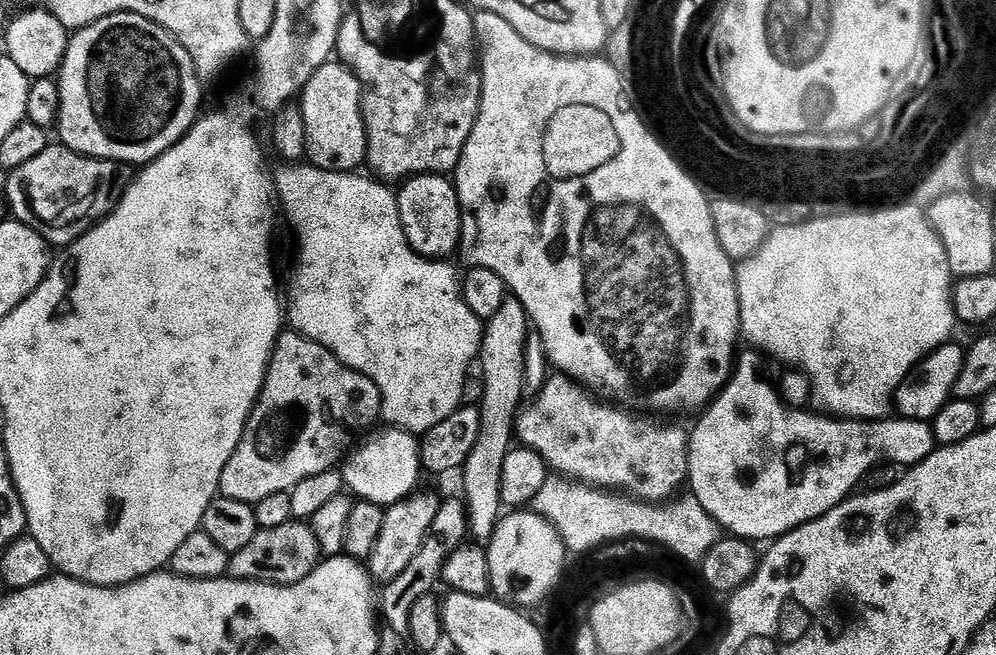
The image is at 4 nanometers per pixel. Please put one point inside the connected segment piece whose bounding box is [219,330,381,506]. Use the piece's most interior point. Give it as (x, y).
(310, 405)

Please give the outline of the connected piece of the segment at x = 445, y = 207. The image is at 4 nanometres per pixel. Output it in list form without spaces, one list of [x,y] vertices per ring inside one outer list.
[[[425,174],[414,176],[403,181],[396,201],[402,218],[402,230],[411,246],[419,256],[426,256],[437,262],[448,258],[460,246],[462,214],[460,199],[456,193],[455,183],[444,174]]]

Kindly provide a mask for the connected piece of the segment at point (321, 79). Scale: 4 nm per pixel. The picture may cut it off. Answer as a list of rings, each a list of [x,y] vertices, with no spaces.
[[[327,62],[313,73],[299,96],[298,103],[306,130],[307,163],[327,172],[356,172],[368,155],[364,111],[360,109],[360,79],[344,63]]]

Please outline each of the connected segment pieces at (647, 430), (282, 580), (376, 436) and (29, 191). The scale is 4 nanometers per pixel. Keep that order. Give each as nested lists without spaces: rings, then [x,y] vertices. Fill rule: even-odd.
[[[556,374],[545,381],[535,399],[519,413],[514,432],[519,443],[538,453],[553,473],[593,486],[623,490],[637,500],[664,502],[675,497],[688,479],[689,433],[680,428],[663,428],[660,424],[650,424],[646,420],[649,419],[639,418],[626,410],[591,398],[575,383]]]
[[[291,520],[286,526],[262,528],[242,550],[228,557],[228,576],[233,580],[257,580],[263,584],[293,584],[302,582],[322,559],[318,538],[311,523]]]
[[[381,427],[381,432],[373,431],[365,444],[357,443],[354,451],[343,461],[344,487],[353,497],[369,500],[381,506],[397,504],[417,491],[416,484],[422,477],[418,440],[411,431]],[[353,455],[353,456],[352,456]],[[352,456],[352,457],[351,457]]]
[[[52,142],[46,150],[42,150],[42,154],[38,154],[38,158],[30,158],[30,162],[11,169],[7,176],[4,192],[8,195],[6,203],[11,215],[30,226],[49,245],[67,246],[89,232],[93,224],[99,224],[105,216],[112,214],[116,203],[128,191],[130,168],[127,164],[117,164],[115,160],[95,160],[93,156],[83,156],[70,150],[65,144]]]

